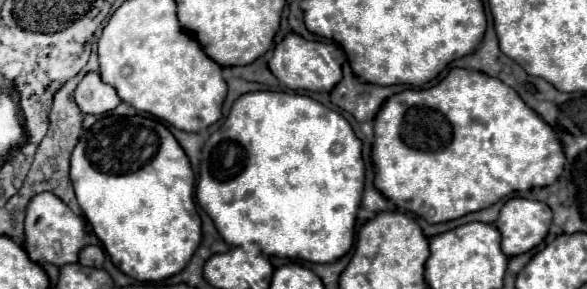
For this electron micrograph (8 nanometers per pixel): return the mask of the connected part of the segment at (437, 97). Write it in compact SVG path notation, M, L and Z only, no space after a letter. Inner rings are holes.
M452 68L448 72L448 76L444 80L440 80L438 84L434 84L434 86L420 88L420 90L404 90L404 92L398 92L398 94L394 94L392 98L388 98L384 102L384 106L380 108L380 112L376 114L376 120L374 120L372 162L374 162L374 168L376 168L374 186L388 200L392 200L398 206L398 210L414 212L414 214L422 216L426 222L438 224L438 222L448 222L448 220L460 218L460 216L476 212L476 210L484 210L484 208L496 204L498 200L502 200L504 196L512 194L512 192L526 192L526 190L536 188L536 186L554 184L558 180L558 176L562 176L566 156L564 156L564 150L562 150L562 144L560 144L556 132L530 106L526 106L526 102L518 96L518 92L514 88L506 86L502 80L492 78L492 76L484 74L484 72L466 70L466 68Z

